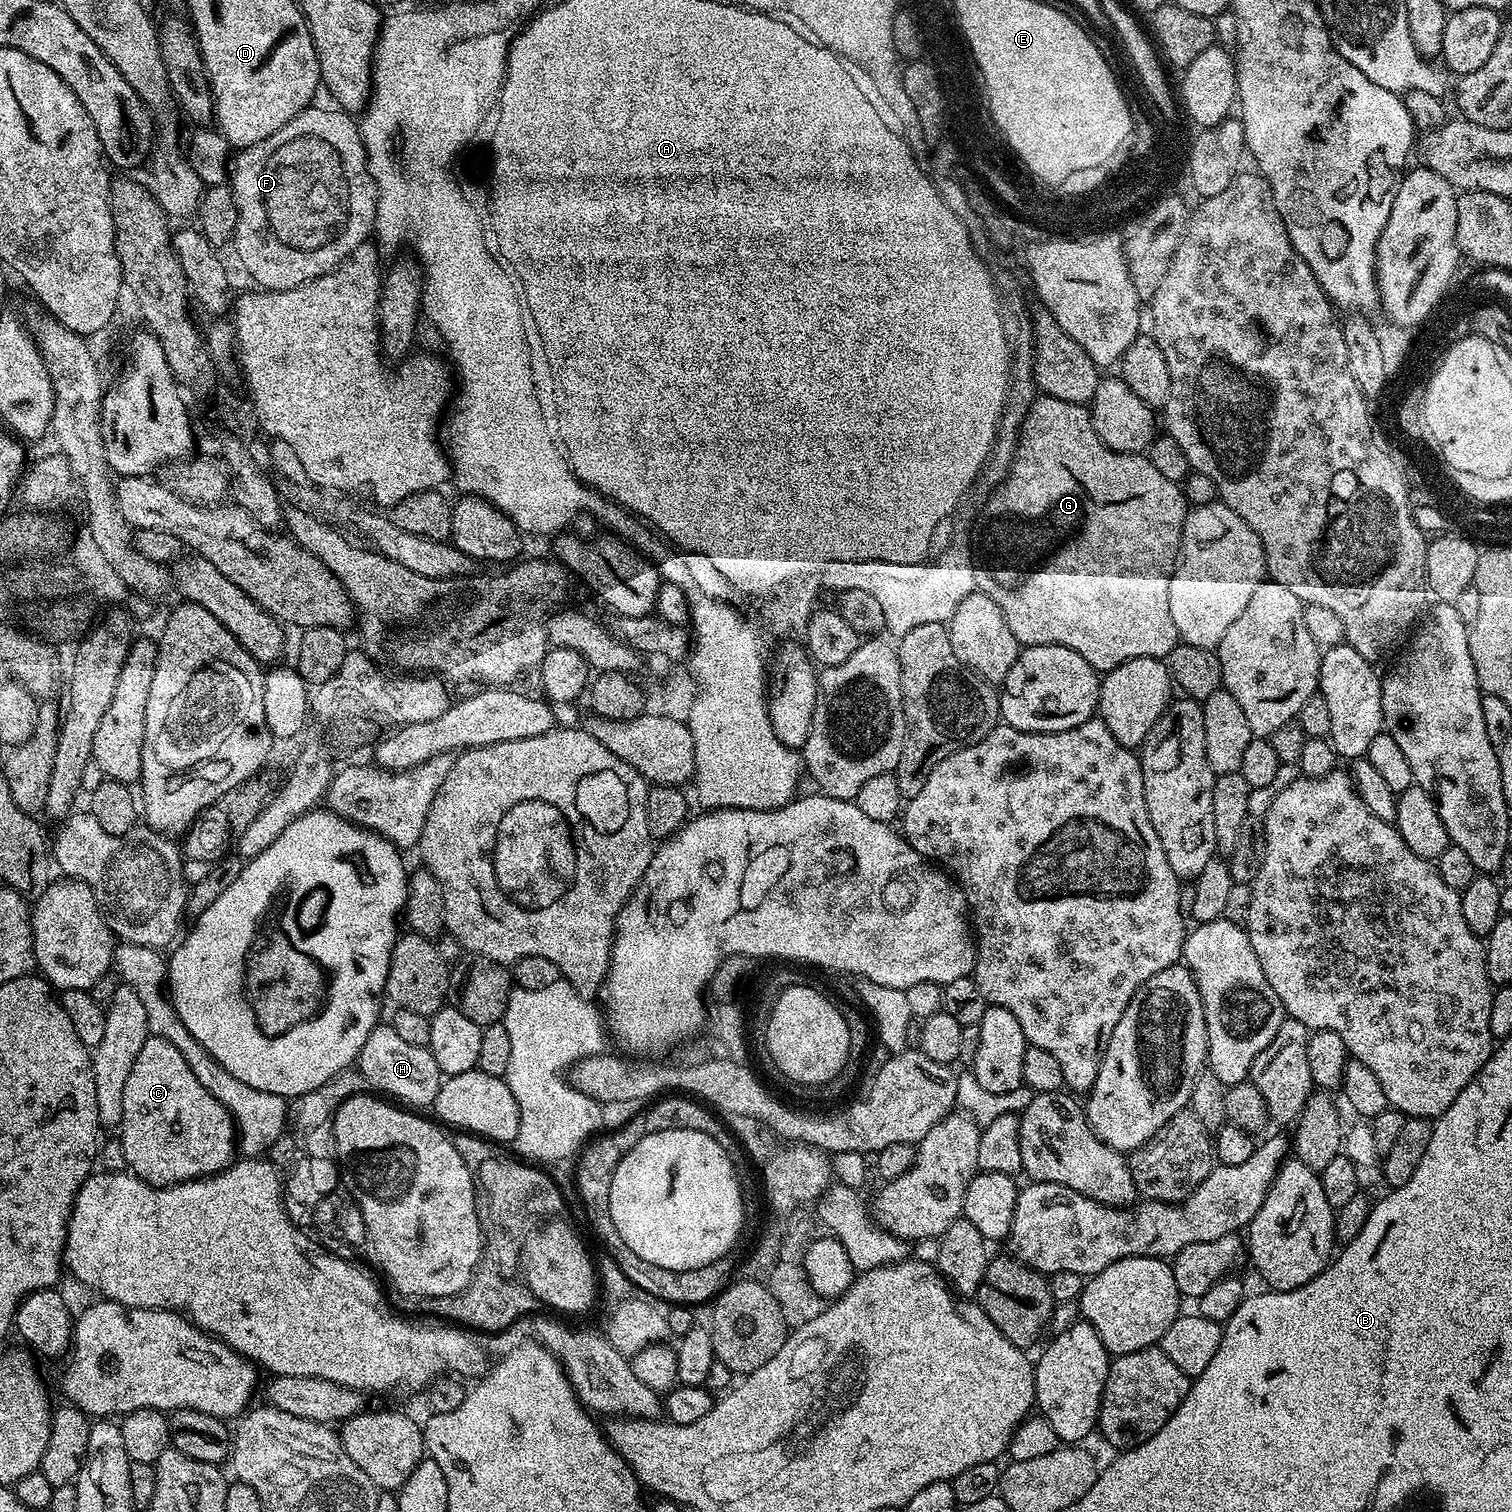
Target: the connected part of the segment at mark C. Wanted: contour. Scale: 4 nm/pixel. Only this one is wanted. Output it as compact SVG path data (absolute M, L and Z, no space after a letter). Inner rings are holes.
M149 1035L126 1077L118 1139L125 1152L127 1171L153 1188L167 1188L169 1184L179 1184L181 1180L199 1180L201 1176L223 1172L233 1163L238 1152L236 1126L226 1106L222 1106L222 1102L218 1102L218 1098L207 1092L202 1082L190 1074L186 1058L182 1058L170 1042L154 1035Z

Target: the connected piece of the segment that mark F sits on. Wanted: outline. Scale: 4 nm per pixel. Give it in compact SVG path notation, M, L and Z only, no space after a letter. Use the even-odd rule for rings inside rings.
M309 106L304 111L299 112L282 130L270 134L262 142L258 142L249 148L239 149L235 153L230 164L230 187L232 197L238 206L238 226L234 241L236 244L236 258L241 269L248 271L248 276L253 280L255 287L260 290L277 292L278 290L290 290L294 286L302 286L302 282L310 282L322 274L332 271L339 266L350 253L365 243L373 235L376 226L376 198L378 189L376 181L370 171L364 138L360 134L359 123L349 113L343 110L331 112L328 108L316 108Z

